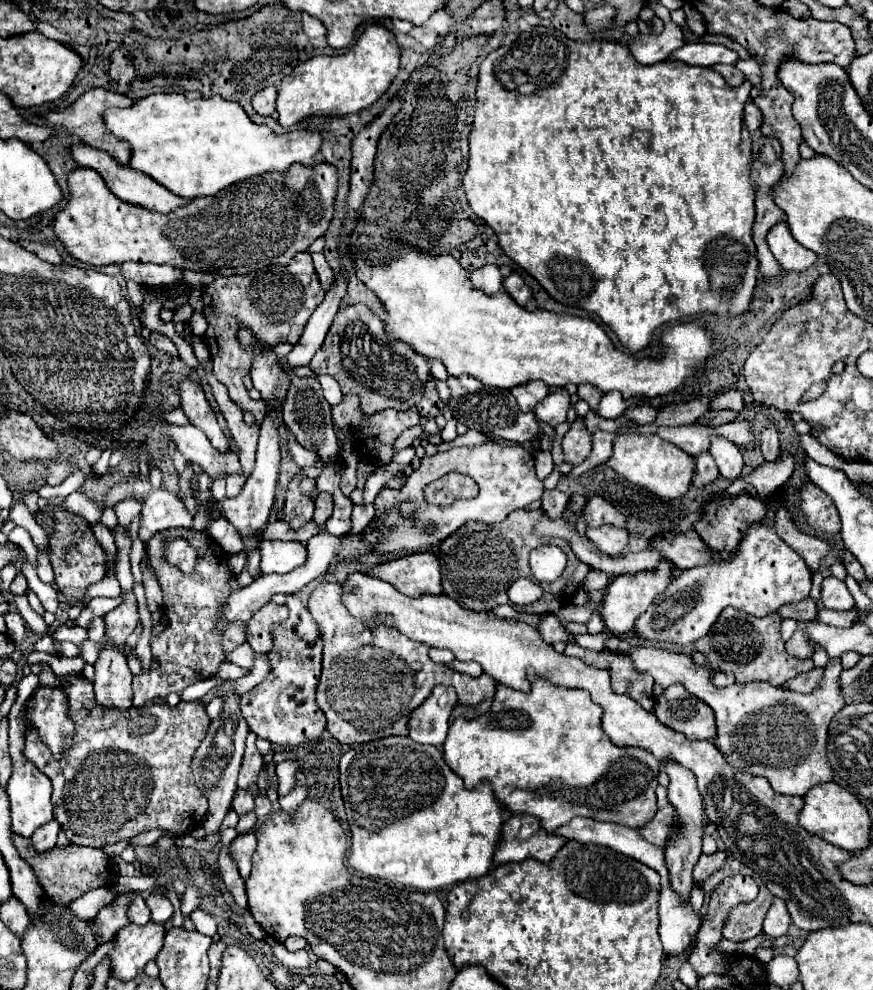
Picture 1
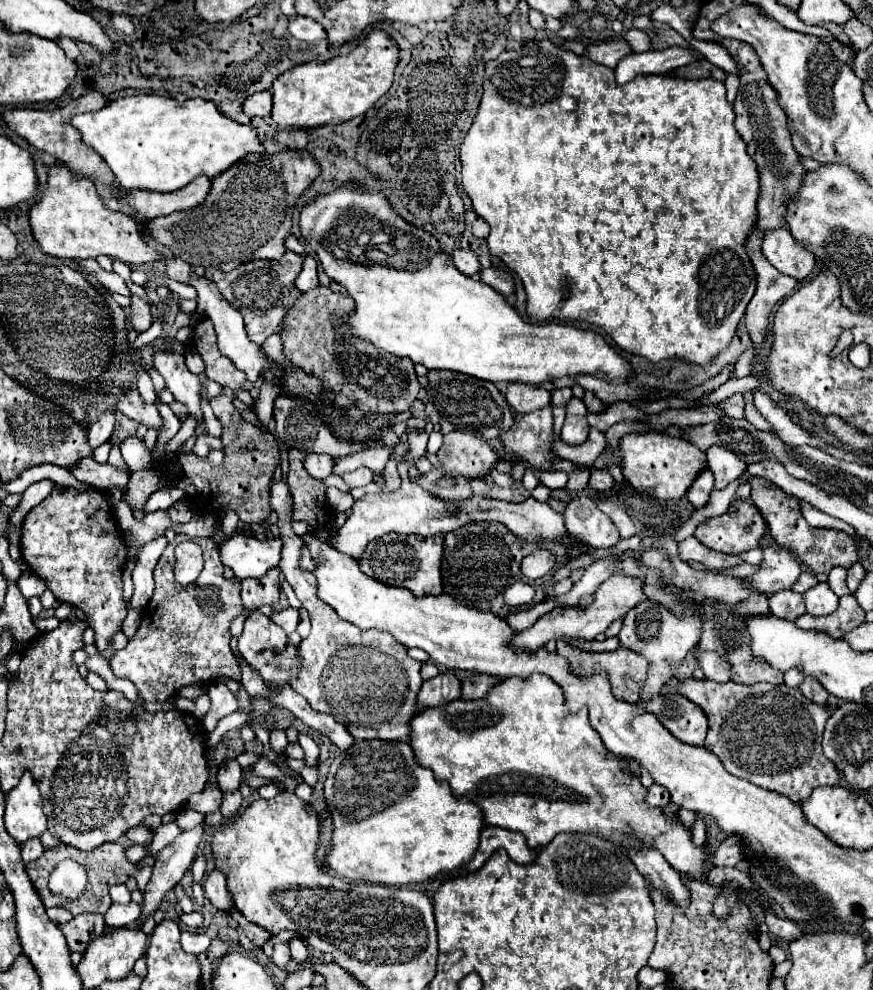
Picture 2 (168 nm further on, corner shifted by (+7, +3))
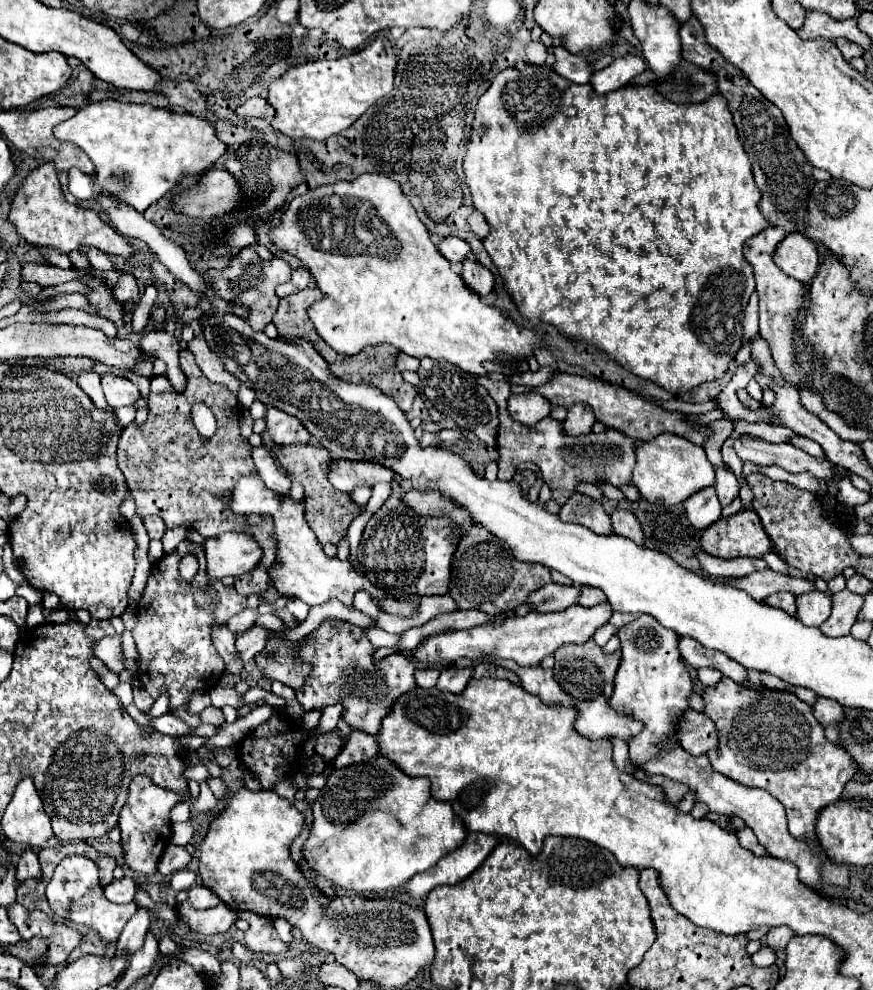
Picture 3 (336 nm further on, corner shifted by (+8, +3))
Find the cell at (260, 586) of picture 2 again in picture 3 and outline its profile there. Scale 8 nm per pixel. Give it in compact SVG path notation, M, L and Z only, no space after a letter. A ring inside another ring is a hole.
M184 349L180 353L180 367L184 367L184 373L188 377L188 389L184 393L176 393L168 379L158 375L152 379L150 383L150 413L148 419L142 427L136 427L134 423L128 425L120 439L118 439L118 467L122 469L126 483L134 495L136 501L136 515L138 517L148 517L148 515L158 515L164 519L166 527L174 527L174 525L184 525L186 529L194 529L200 535L204 533L222 533L222 531L242 531L244 525L256 525L250 529L250 535L256 537L256 541L260 541L260 547L264 549L264 557L260 561L260 565L252 571L246 573L244 577L236 577L236 591L240 595L258 595L262 597L268 587L270 587L270 573L268 569L274 565L276 561L276 533L274 533L274 521L272 517L262 517L262 515L236 515L228 505L228 499L232 495L234 485L238 483L238 479L242 475L258 475L258 469L254 467L252 461L252 445L248 443L248 439L244 439L240 435L240 407L236 401L236 395L230 393L228 389L224 389L224 385L216 385L212 381L208 381L202 371L198 369L190 349ZM196 401L204 401L212 411L214 417L218 421L218 429L216 435L210 441L200 441L200 435L192 423L190 417L190 409Z

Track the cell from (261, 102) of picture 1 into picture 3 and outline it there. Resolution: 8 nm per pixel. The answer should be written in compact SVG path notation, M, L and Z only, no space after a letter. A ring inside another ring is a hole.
M252 97L252 99L248 99L248 101L238 109L238 113L240 113L242 117L262 117L262 119L268 119L268 121L272 121L272 117L274 117L272 105L270 105L266 99L262 99L262 97Z

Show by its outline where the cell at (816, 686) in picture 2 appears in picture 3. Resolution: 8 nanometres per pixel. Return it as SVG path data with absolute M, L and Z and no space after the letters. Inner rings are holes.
M816 697L812 709L814 709L814 717L820 721L822 727L832 725L832 723L840 725L840 721L842 721L842 709L844 707L838 701L824 699L824 697Z

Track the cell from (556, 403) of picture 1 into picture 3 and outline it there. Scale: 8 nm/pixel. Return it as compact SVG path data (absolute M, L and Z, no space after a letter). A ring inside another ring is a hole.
M482 377L478 379L490 393L490 397L498 403L498 413L500 413L500 427L498 427L498 437L496 437L496 447L500 453L500 463L498 463L498 479L500 481L512 481L514 471L520 465L534 463L540 467L544 475L544 483L552 489L552 499L558 505L564 505L572 495L574 487L580 481L586 483L596 483L596 481L606 481L616 487L622 483L632 481L632 469L636 463L634 447L636 441L632 441L628 435L608 429L604 433L588 433L584 437L568 437L562 429L562 421L556 421L552 417L544 417L536 425L522 425L520 421L514 421L510 417L507 409L507 401L511 395L511 385L502 379L496 381L492 377Z

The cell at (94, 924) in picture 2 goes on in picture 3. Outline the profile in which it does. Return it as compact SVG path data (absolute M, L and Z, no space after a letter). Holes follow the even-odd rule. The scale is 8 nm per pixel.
M56 923L54 933L50 937L32 937L30 941L18 941L8 949L10 955L28 961L28 965L36 965L36 961L44 961L44 965L62 965L68 955L82 943L84 935L78 929Z

